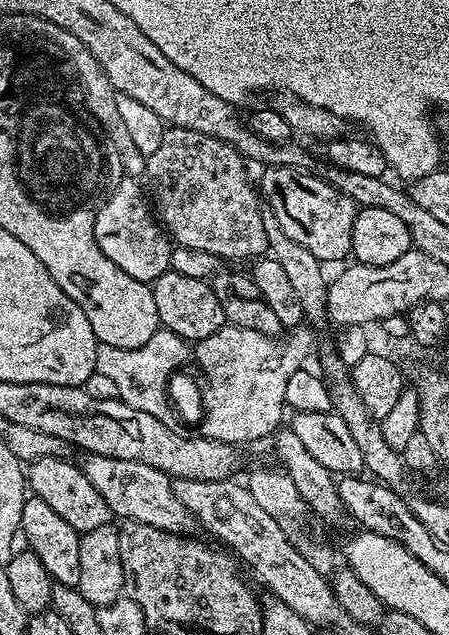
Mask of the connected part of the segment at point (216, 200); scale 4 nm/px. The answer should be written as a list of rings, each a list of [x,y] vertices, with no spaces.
[[[167,126],[164,141],[160,141],[156,153],[146,156],[145,178],[150,179],[150,187],[154,190],[153,210],[161,226],[177,246],[200,249],[200,253],[212,253],[220,261],[253,260],[267,254],[268,237],[264,233],[262,220],[264,209],[255,186],[253,189],[249,177],[246,176],[246,167],[247,160],[242,158],[232,144],[216,137],[208,137],[208,133],[196,133],[196,129]]]

